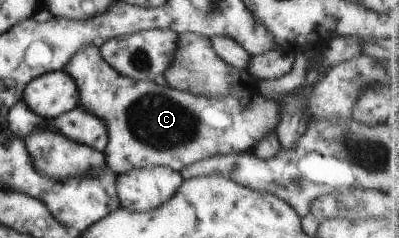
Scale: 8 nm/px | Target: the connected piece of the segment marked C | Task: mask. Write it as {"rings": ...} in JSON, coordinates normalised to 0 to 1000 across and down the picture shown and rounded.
{"rings":[[[241,189],[213,193],[183,227],[158,298],[188,345],[195,374],[195,450],[246,492],[266,534],[271,605],[261,634],[266,693],[293,735],[331,710],[419,697],[451,723],[489,676],[534,655],[602,647],[639,626],[664,571],[687,555],[702,513],[702,441],[689,420],[642,395],[624,416],[599,408],[526,412],[424,366],[409,340],[338,340],[303,315],[273,273]]]}

